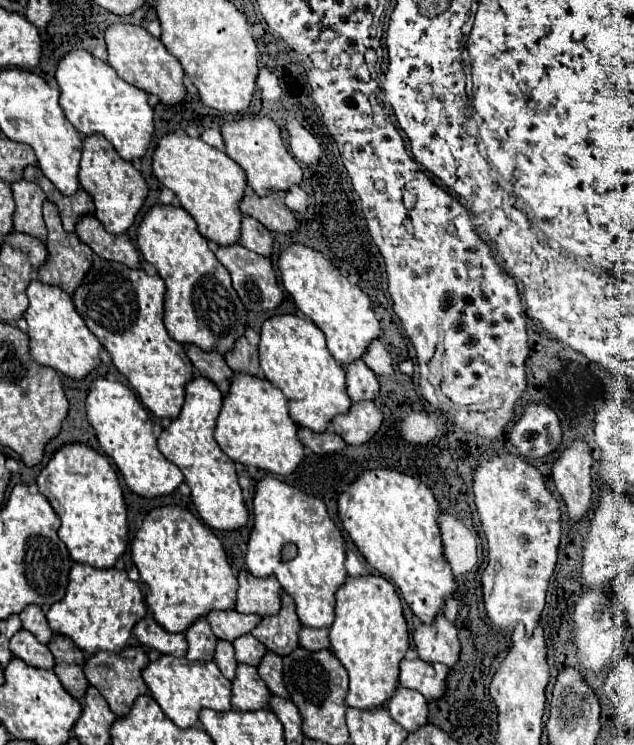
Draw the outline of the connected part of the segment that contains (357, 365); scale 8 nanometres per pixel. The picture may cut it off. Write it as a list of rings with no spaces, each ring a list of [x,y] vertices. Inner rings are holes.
[[[354,362],[346,366],[346,382],[348,382],[348,396],[352,398],[352,402],[378,398],[380,392],[378,378],[364,362]]]

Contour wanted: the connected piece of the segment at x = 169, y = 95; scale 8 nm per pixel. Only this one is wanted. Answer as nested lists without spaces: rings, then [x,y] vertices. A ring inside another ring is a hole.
[[[114,24],[104,34],[106,48],[108,48],[108,64],[120,74],[122,80],[130,82],[132,86],[158,96],[158,100],[166,106],[180,104],[186,96],[186,88],[182,84],[184,70],[180,62],[166,50],[166,46],[156,40],[150,32],[146,32],[142,26],[134,24]]]

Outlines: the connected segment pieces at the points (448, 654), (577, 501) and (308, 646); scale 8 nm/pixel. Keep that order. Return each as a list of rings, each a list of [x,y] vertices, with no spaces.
[[[440,614],[430,626],[418,626],[414,632],[414,644],[420,660],[424,662],[440,662],[454,668],[460,658],[458,632],[444,614]]]
[[[582,438],[572,440],[572,444],[564,448],[560,458],[554,462],[552,478],[568,506],[570,524],[576,524],[590,510],[592,462],[592,450]]]
[[[306,626],[300,628],[300,646],[308,652],[318,652],[318,650],[330,650],[328,642],[328,628],[318,628],[310,630]]]

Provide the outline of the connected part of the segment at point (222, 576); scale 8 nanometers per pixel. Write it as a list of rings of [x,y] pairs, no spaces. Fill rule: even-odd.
[[[162,506],[152,510],[144,518],[144,524],[136,532],[136,538],[132,542],[132,562],[140,572],[140,580],[146,584],[148,596],[152,596],[148,598],[150,600],[148,606],[154,614],[154,620],[166,632],[174,632],[174,634],[186,632],[198,618],[204,618],[212,610],[234,610],[238,580],[228,564],[224,546],[216,538],[216,534],[186,508]]]

